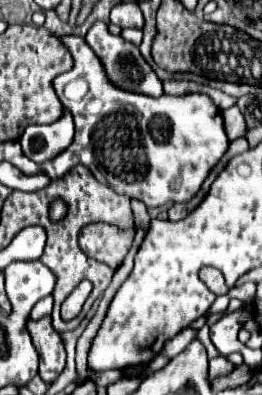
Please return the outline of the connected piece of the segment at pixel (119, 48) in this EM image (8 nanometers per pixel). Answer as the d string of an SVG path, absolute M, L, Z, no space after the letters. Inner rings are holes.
M95 22L95 26L87 32L85 40L93 48L93 52L97 52L97 56L101 56L101 64L105 64L105 74L109 76L111 84L117 84L119 88L125 88L127 92L141 92L141 94L147 94L153 98L163 94L161 80L157 78L153 68L145 62L145 58L141 56L139 48L135 44L123 40L121 36L113 36L103 22Z

